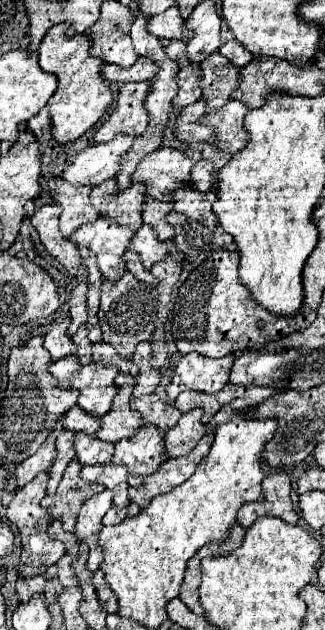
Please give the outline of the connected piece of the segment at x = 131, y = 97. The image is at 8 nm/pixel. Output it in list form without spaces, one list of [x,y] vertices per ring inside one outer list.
[[[151,81],[123,83],[117,93],[117,105],[111,117],[95,133],[95,141],[111,141],[117,133],[143,135],[149,127],[149,113],[145,109],[145,99],[149,95]]]

